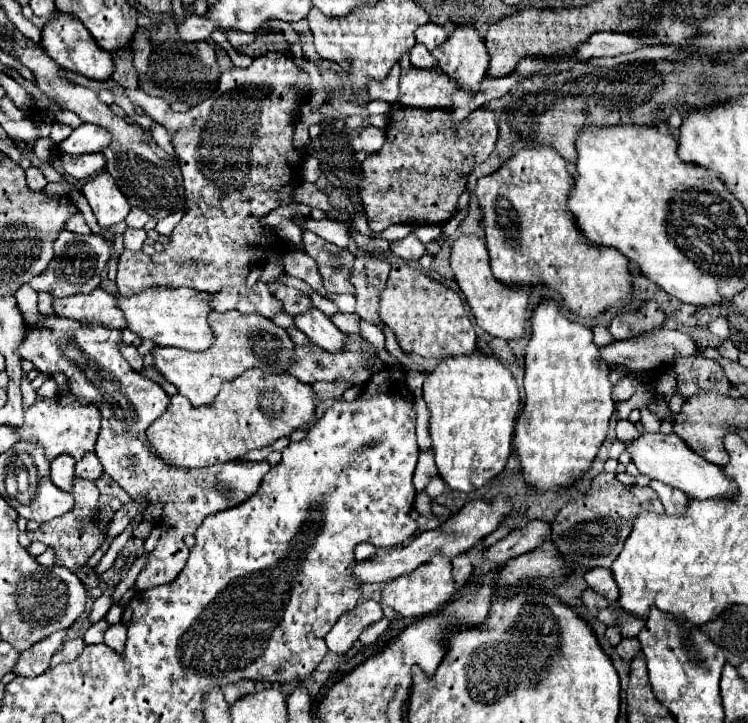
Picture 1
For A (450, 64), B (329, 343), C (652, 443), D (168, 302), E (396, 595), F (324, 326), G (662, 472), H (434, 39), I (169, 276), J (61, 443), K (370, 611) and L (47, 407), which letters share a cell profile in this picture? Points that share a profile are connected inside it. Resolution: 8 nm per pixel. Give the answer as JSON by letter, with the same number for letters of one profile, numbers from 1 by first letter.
{"A":1,"B":2,"C":3,"D":4,"E":5,"F":2,"G":3,"H":6,"I":7,"J":8,"K":9,"L":8}

